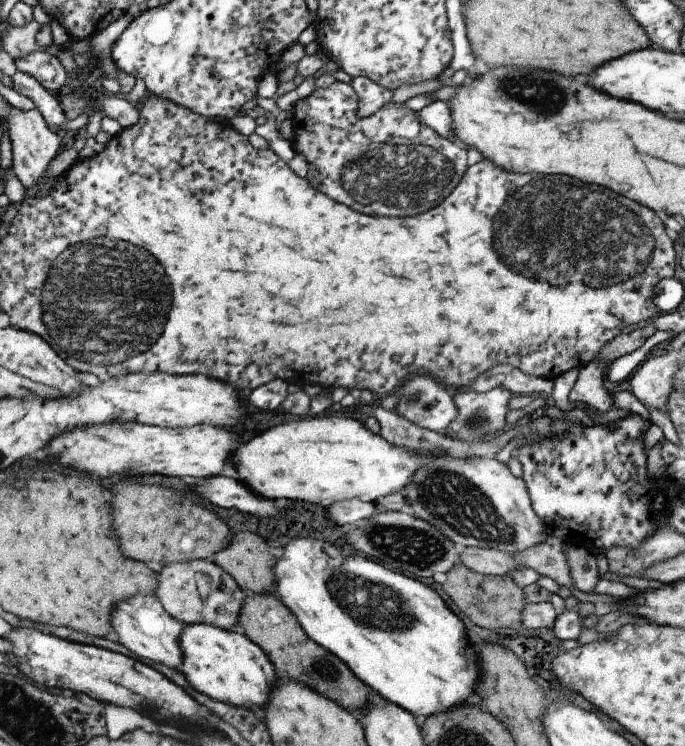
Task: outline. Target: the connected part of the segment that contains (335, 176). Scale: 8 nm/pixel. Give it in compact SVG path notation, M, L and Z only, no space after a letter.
M335 80L328 88L317 88L308 97L297 100L292 109L293 137L290 144L296 154L306 156L309 170L305 176L322 194L370 216L416 216L436 208L460 184L468 166L466 148L456 140L440 136L425 125L418 113L406 103L390 101L370 116L358 114L359 96L352 83Z

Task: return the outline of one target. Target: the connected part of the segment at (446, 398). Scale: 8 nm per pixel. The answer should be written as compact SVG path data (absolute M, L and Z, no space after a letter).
M420 374L405 380L394 392L398 398L394 409L398 415L406 417L412 424L443 434L447 424L452 422L457 415L452 391L441 385L432 375Z

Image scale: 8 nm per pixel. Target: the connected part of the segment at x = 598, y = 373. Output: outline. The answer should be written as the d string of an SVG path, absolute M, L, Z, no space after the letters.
M594 359L579 369L577 381L570 391L571 402L582 402L583 405L601 411L612 409L612 394L604 385L608 367L604 361Z

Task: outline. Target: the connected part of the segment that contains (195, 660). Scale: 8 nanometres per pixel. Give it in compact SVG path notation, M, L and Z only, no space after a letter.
M204 623L185 625L180 635L183 650L182 674L186 680L206 696L228 702L232 706L262 708L277 684L275 666L269 656L246 635Z

